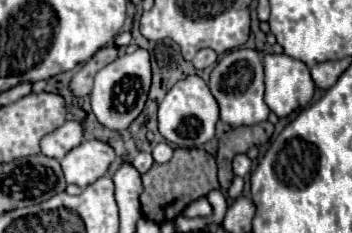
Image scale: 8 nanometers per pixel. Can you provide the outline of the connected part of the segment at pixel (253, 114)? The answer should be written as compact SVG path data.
M238 48L228 52L210 74L210 92L220 106L220 120L228 126L254 126L268 118L270 108L264 102L264 70L256 50Z

